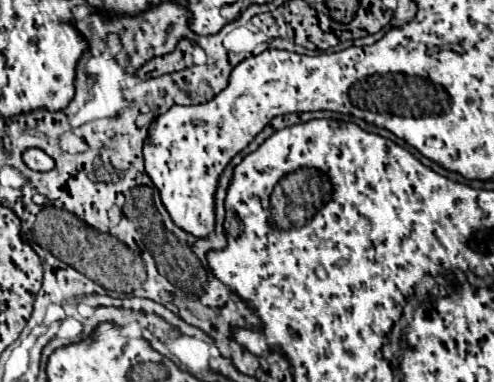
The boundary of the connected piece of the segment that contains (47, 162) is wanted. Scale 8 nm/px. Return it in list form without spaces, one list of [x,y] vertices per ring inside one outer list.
[[[35,149],[33,153],[39,153],[39,155],[29,155],[29,151],[23,153],[23,161],[27,163],[27,167],[31,167],[35,171],[49,171],[49,169],[53,169],[55,161],[49,155],[45,155],[41,149]]]

